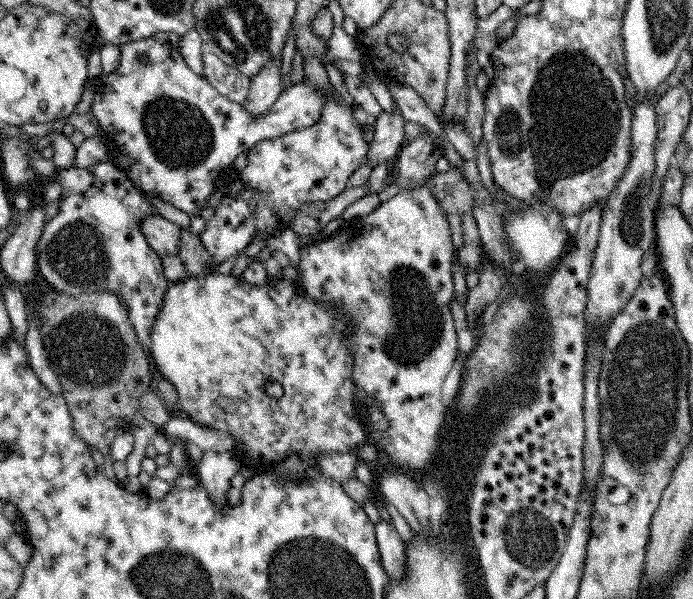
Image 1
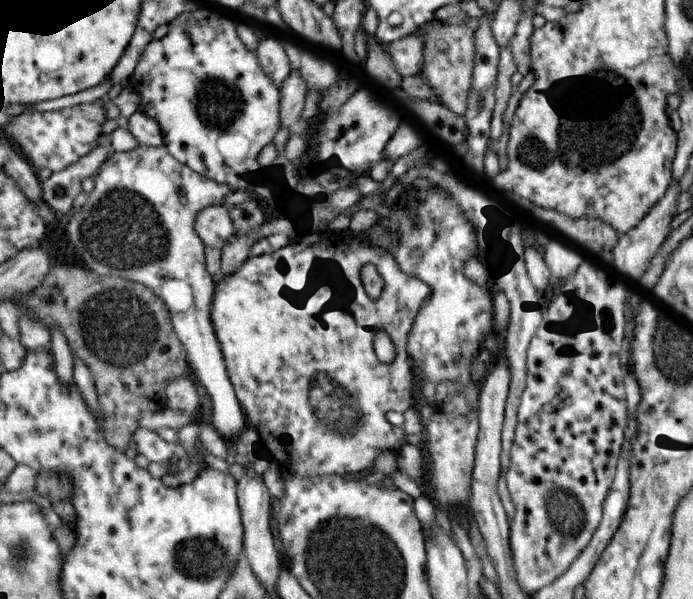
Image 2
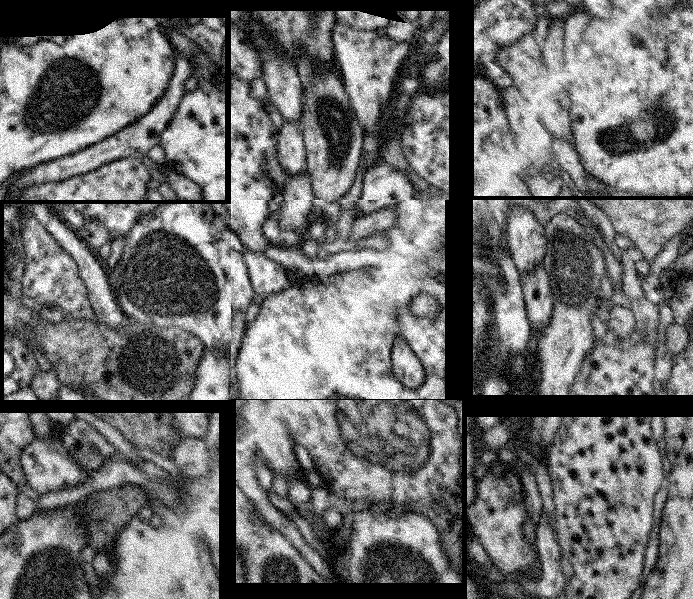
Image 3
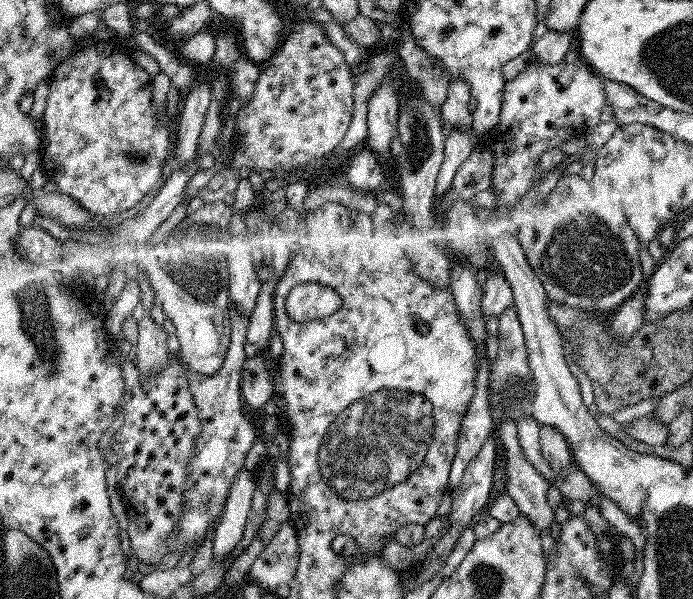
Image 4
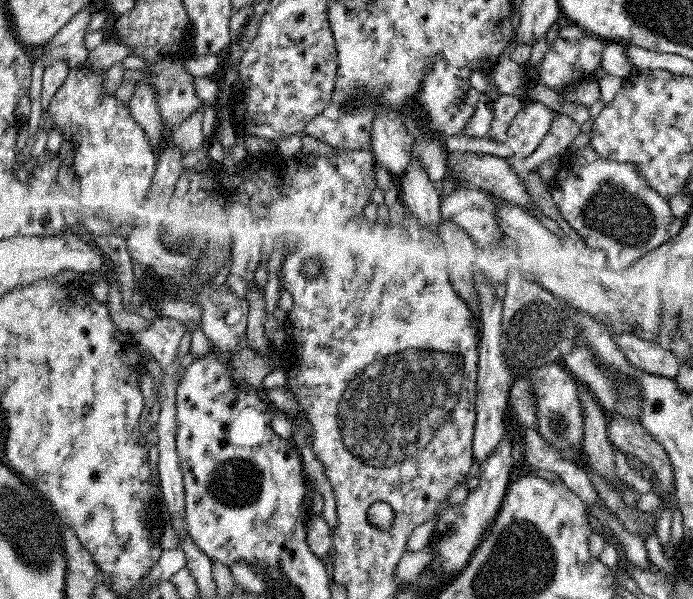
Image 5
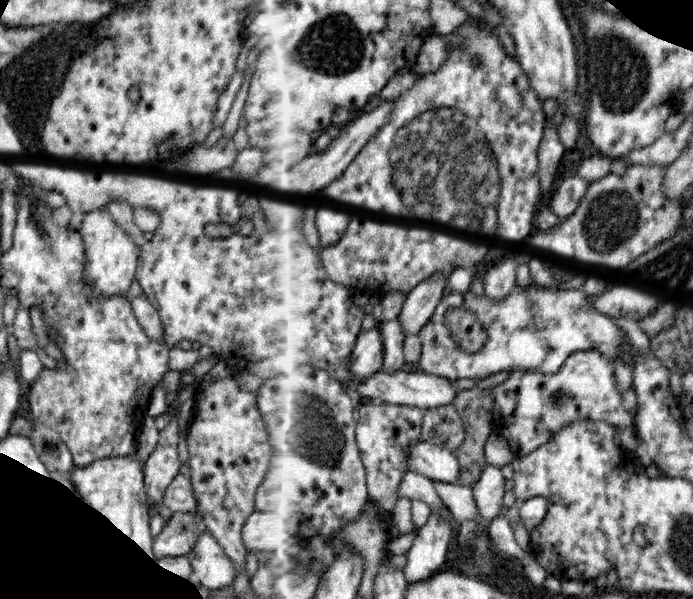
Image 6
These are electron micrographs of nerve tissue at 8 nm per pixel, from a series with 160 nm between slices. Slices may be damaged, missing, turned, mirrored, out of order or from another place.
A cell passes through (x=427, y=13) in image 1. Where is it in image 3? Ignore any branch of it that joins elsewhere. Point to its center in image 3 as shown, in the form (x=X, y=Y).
(x=523, y=62)

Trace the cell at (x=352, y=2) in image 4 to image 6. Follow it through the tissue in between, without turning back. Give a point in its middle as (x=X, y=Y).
(x=266, y=531)

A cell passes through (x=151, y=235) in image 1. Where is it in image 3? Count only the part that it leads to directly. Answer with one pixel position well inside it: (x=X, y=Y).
(x=235, y=290)

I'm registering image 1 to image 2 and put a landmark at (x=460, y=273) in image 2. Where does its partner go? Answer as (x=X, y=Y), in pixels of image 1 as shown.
(x=422, y=305)

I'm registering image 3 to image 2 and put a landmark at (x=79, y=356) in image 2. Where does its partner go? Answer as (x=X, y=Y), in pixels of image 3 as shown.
(x=113, y=390)

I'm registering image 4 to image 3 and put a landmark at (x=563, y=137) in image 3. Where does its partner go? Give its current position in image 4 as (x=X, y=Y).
(x=203, y=152)

